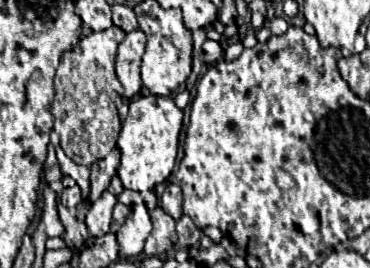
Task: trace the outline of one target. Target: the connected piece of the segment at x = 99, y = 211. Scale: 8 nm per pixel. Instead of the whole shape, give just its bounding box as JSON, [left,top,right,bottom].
[86,192,116,236]

